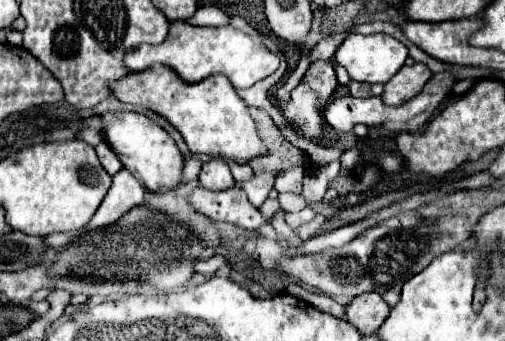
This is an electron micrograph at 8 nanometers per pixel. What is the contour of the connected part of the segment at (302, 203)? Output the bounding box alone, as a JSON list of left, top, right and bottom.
[278,193,306,211]

